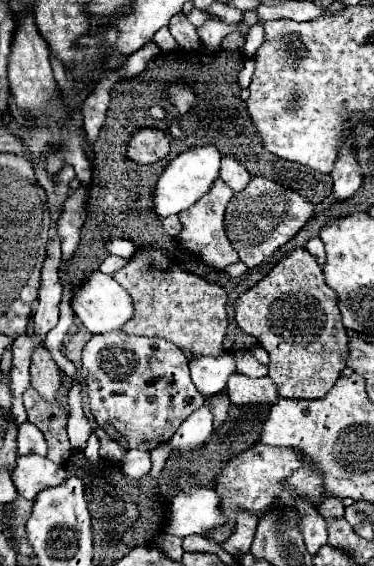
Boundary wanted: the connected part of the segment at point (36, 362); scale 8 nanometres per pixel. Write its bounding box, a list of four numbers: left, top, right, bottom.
[30,344,60,400]

